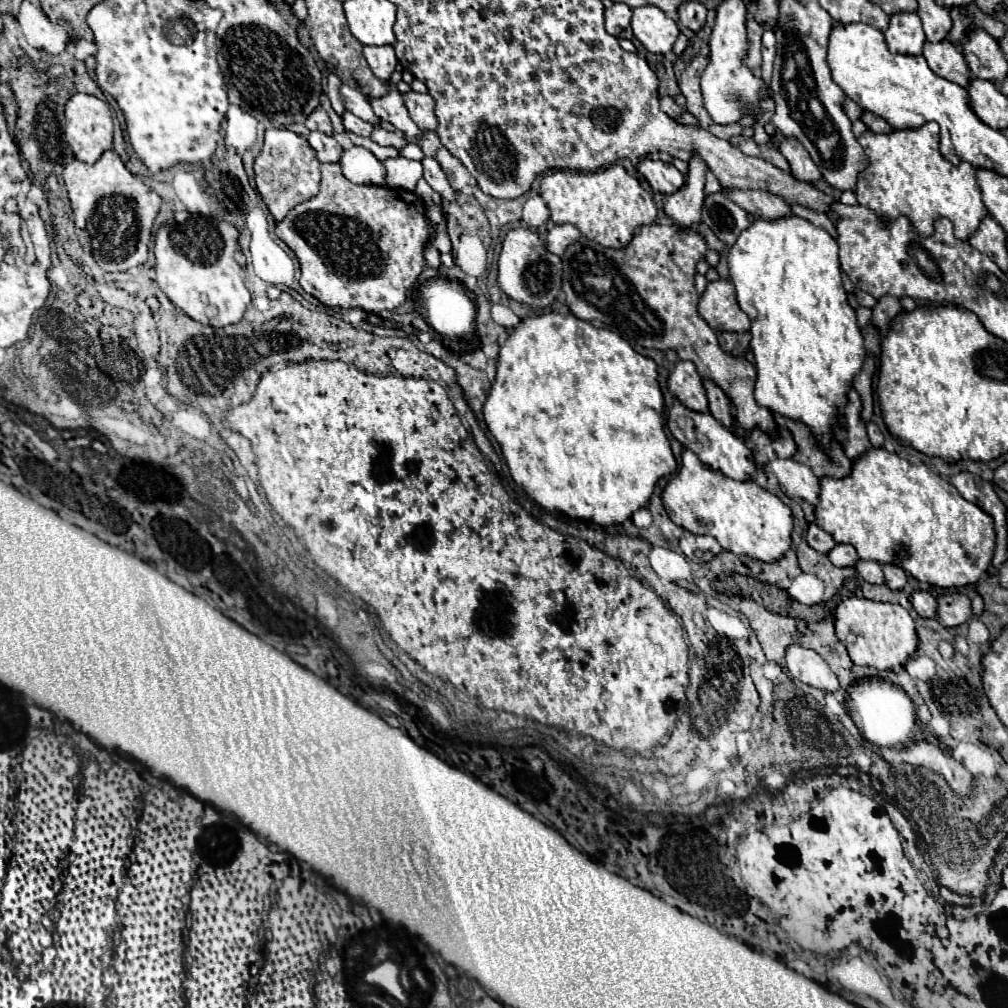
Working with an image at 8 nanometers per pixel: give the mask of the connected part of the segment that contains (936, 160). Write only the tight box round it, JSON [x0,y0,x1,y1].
[855,121,987,241]

